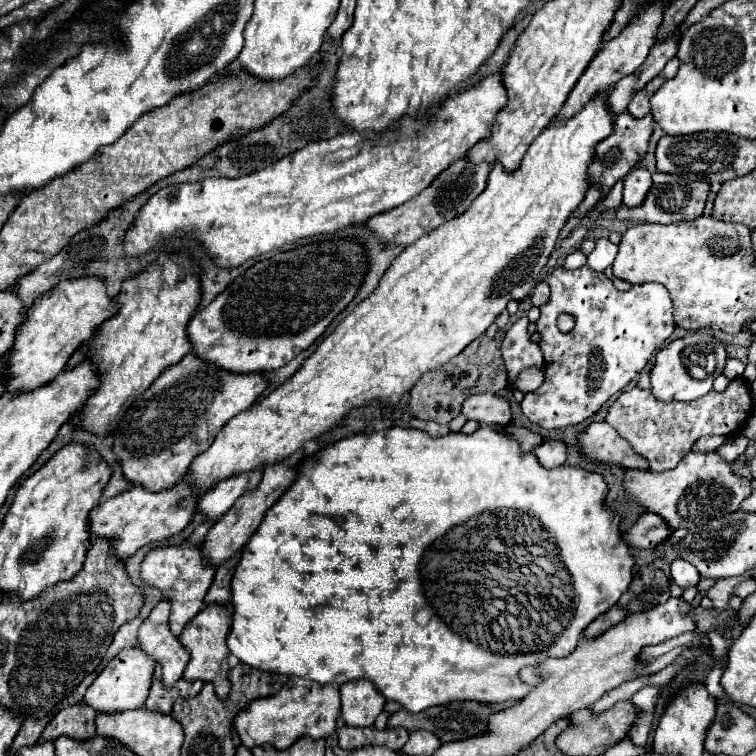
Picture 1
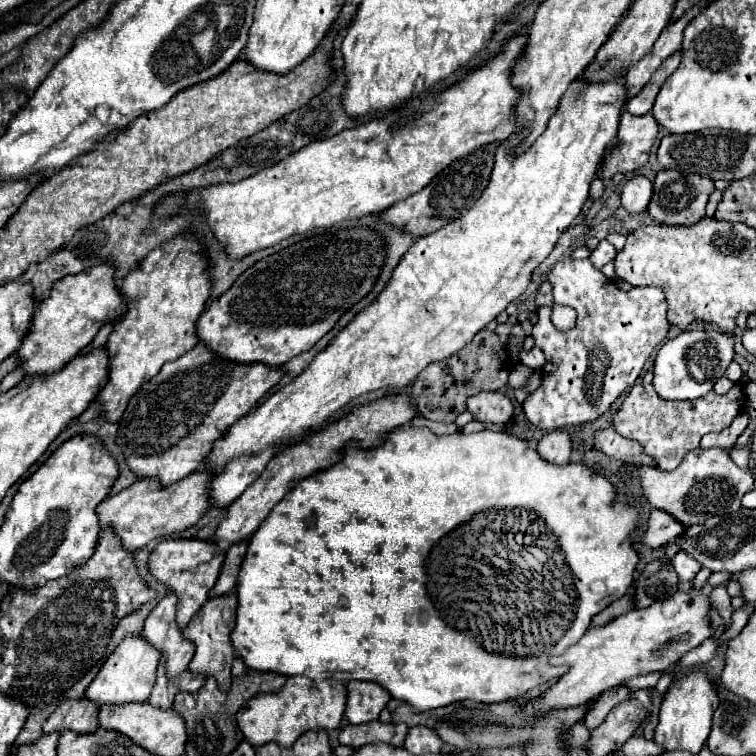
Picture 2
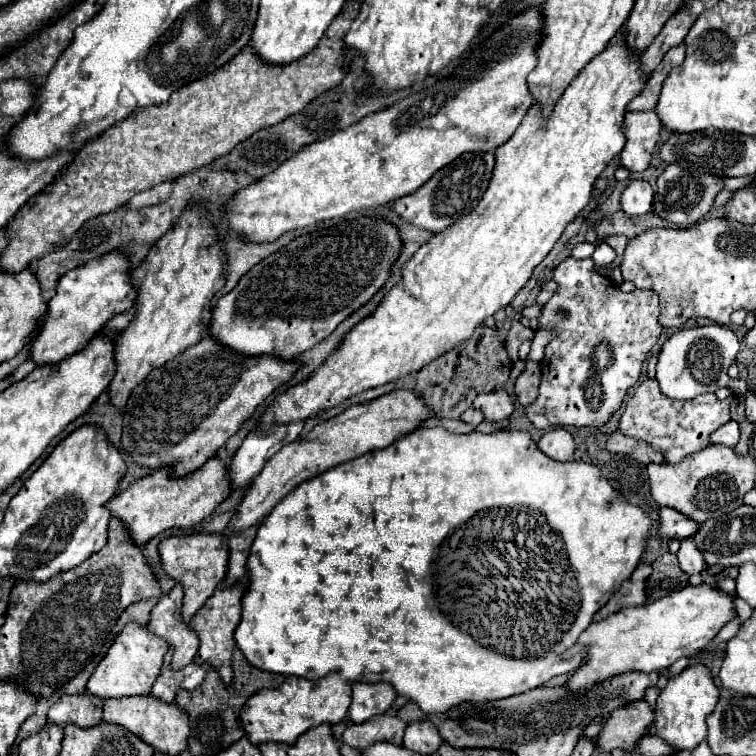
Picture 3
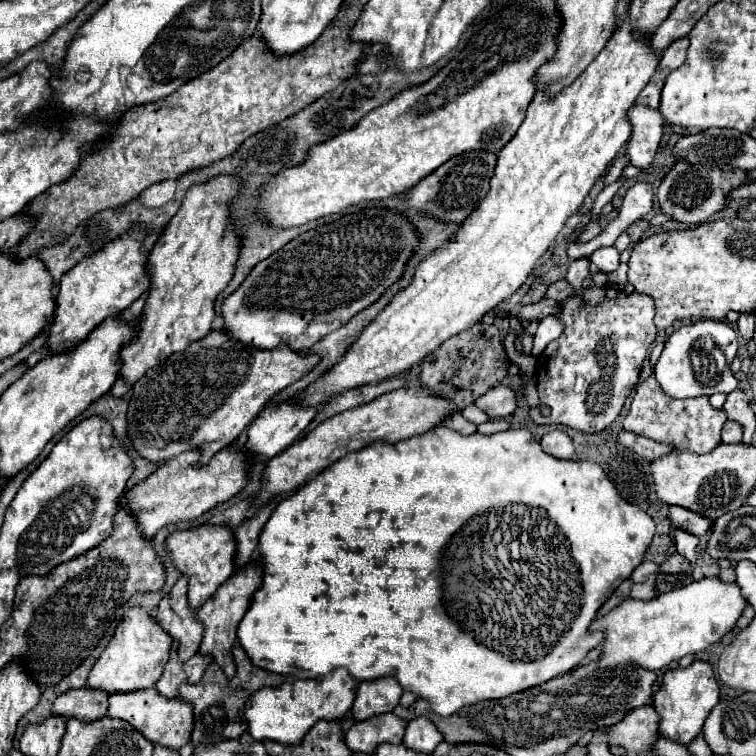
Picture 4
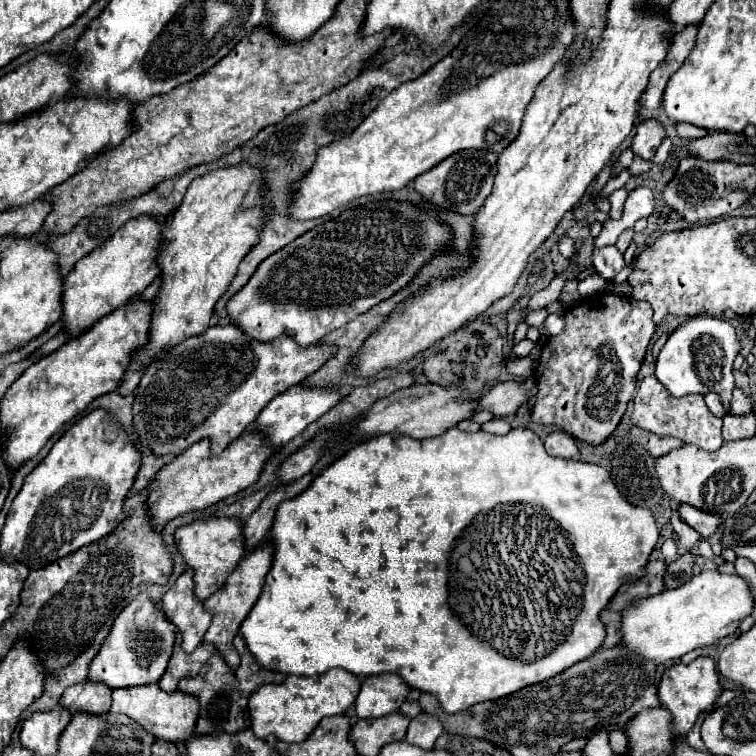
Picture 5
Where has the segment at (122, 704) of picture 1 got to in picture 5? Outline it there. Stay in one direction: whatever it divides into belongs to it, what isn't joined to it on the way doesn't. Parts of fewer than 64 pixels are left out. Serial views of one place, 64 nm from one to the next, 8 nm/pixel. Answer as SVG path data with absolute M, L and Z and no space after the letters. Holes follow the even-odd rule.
M136 594L132 602L114 620L108 640L104 640L104 646L100 646L96 660L92 660L90 664L88 678L104 682L110 688L128 688L158 682L172 656L174 638L176 628L164 616L162 608L154 604L148 594Z

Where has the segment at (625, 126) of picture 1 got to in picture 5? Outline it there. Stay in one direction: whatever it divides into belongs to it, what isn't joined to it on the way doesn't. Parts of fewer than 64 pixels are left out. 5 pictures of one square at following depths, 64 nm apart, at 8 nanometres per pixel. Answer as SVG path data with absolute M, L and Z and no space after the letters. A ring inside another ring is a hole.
M646 120L638 124L638 132L634 136L632 148L636 156L642 156L644 160L654 158L658 146L662 144L662 140L666 138L666 130L658 120Z

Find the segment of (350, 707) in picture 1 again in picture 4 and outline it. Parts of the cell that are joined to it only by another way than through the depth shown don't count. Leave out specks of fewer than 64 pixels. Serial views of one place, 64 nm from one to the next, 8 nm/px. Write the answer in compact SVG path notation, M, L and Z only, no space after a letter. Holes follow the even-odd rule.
M390 676L380 680L368 680L358 686L358 694L352 706L352 714L356 720L366 720L378 714L392 712L402 696L400 684L392 680Z

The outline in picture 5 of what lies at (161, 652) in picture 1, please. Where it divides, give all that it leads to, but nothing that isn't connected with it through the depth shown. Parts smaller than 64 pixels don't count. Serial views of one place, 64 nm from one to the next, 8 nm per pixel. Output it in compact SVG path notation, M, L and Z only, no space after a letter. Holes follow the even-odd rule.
M192 568L182 572L176 584L164 594L162 610L166 612L168 620L172 620L172 624L182 632L182 648L186 652L192 652L192 648L202 642L212 620L212 614L204 610L202 600L196 600L194 596Z

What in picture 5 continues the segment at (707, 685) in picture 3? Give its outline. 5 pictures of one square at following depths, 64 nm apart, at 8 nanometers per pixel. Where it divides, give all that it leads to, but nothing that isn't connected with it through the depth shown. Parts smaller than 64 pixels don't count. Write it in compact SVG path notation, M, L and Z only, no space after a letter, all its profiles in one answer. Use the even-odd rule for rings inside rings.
M698 656L690 664L682 664L682 662L672 664L670 668L666 668L666 672L662 674L662 680L658 684L658 696L660 696L662 708L666 708L672 714L672 718L674 718L672 726L674 726L678 738L686 738L688 730L694 726L700 712L710 710L720 694L722 694L722 688L718 682L716 664L710 656Z

